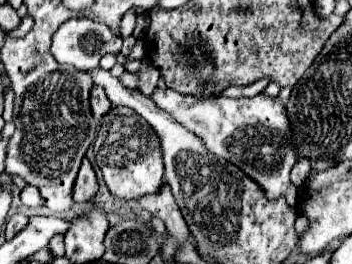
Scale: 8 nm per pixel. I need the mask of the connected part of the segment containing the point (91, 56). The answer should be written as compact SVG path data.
M71 19L61 25L51 43L51 55L59 63L73 65L79 71L89 71L99 65L99 59L107 53L121 51L121 37L117 37L107 25L91 19Z

